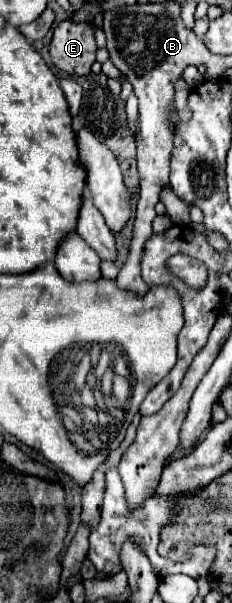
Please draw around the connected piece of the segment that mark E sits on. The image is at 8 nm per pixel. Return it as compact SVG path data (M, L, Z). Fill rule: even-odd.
M61 22L53 32L51 60L59 72L71 78L83 78L95 62L95 38L89 22Z

